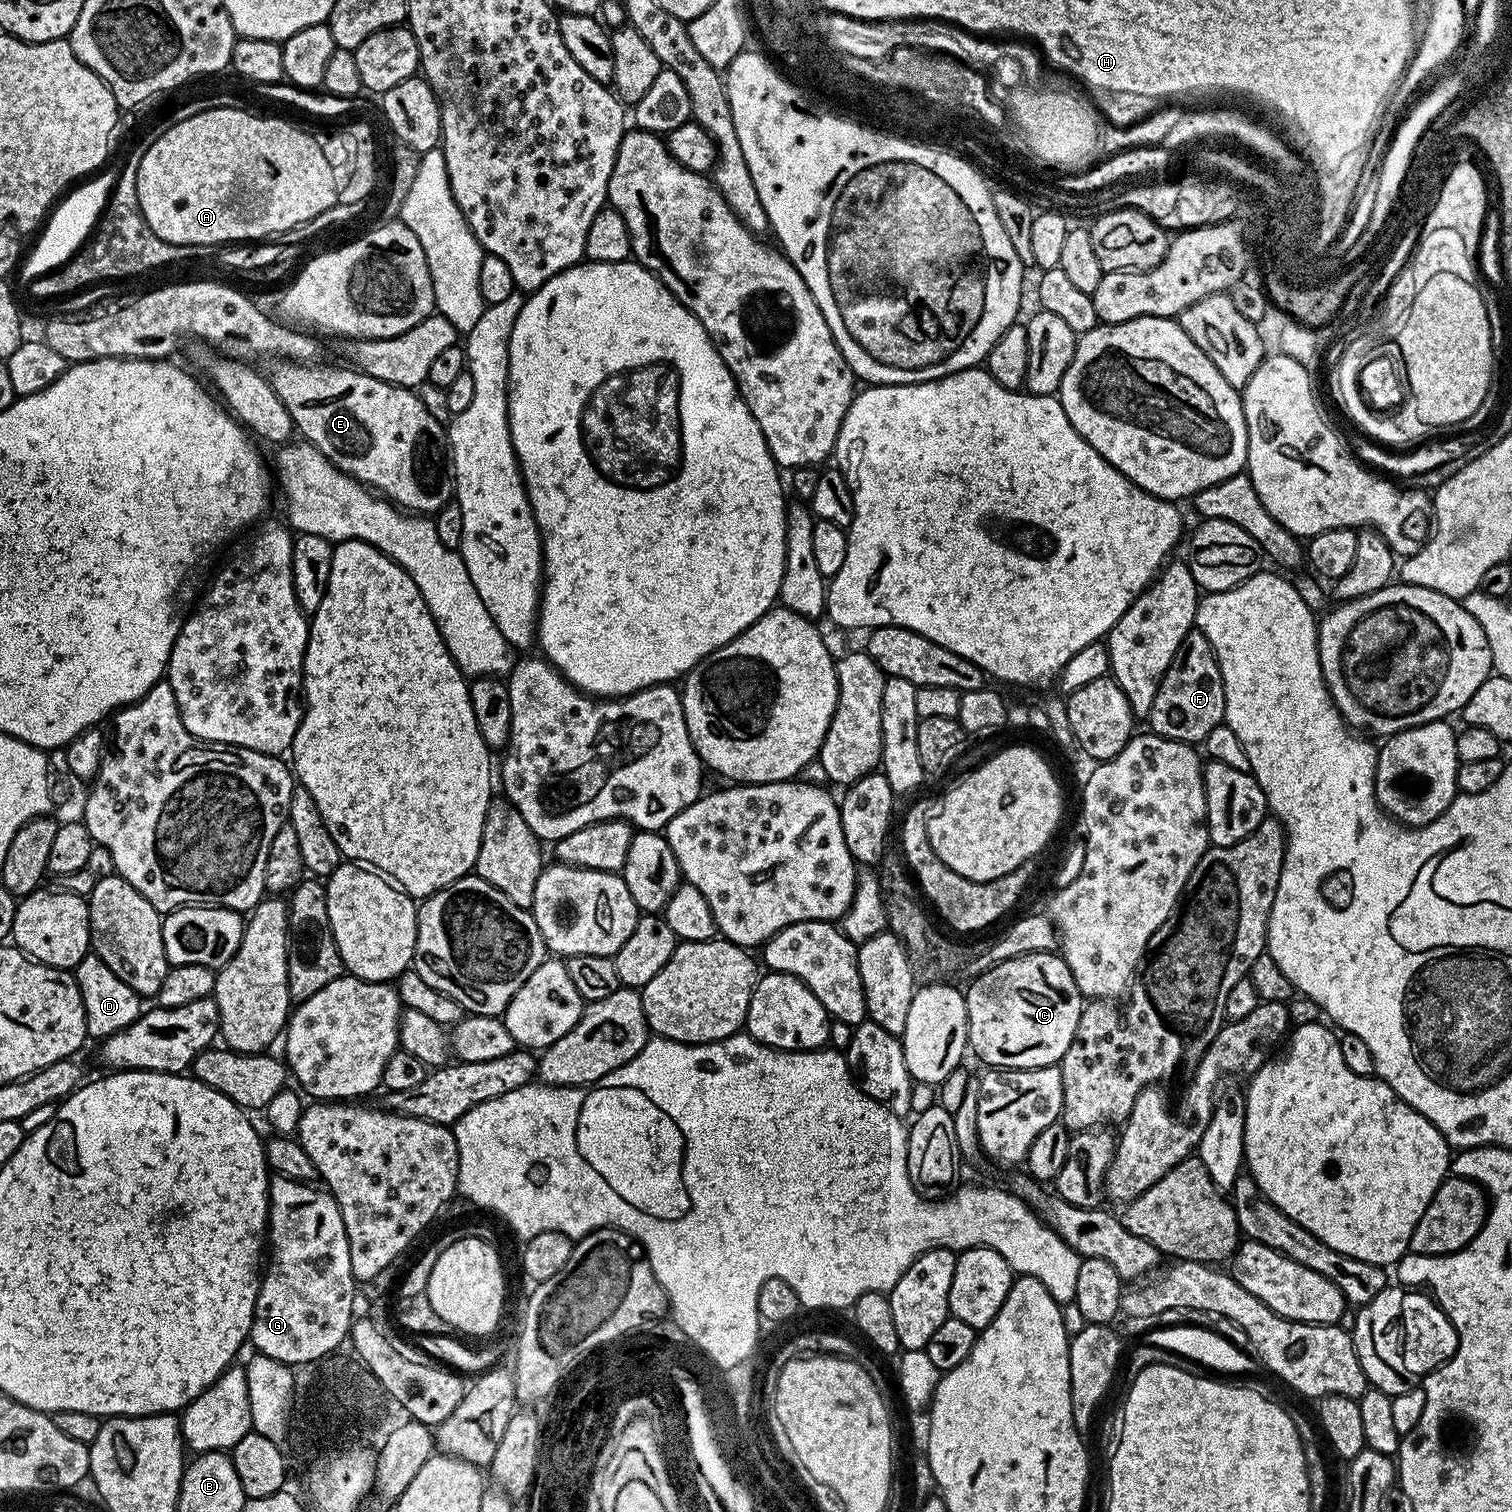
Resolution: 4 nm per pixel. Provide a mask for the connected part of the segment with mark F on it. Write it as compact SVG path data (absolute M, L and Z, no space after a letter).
M1198 630L1190 631L1186 638L1182 638L1182 646L1178 646L1178 654L1174 654L1174 662L1166 670L1158 686L1158 694L1154 694L1154 706L1146 717L1151 731L1162 738L1177 740L1183 744L1199 745L1214 730L1214 726L1224 723L1224 711L1226 710L1226 690L1222 682L1222 670L1216 661L1214 650L1206 638Z

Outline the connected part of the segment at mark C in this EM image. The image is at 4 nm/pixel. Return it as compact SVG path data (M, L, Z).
M1031 952L1018 958L1003 960L1002 963L981 972L966 988L968 1002L968 1043L971 1051L996 1070L1009 1068L1050 1068L1059 1065L1066 1054L1074 1034L1078 1030L1078 1018L1082 997L1066 966L1064 957L1051 952Z

